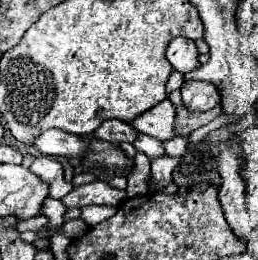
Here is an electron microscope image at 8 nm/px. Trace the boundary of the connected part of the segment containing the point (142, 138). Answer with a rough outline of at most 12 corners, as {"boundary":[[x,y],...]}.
{"boundary":[[143,133],[133,142],[150,161],[166,154],[160,141]]}

